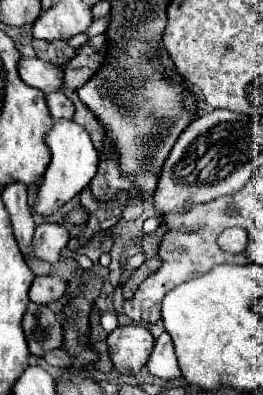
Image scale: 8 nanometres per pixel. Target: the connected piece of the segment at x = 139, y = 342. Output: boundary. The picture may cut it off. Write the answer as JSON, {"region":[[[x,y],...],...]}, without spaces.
{"region":[[[143,325],[117,327],[109,337],[109,357],[119,373],[135,375],[149,359],[155,345],[153,335]]]}

